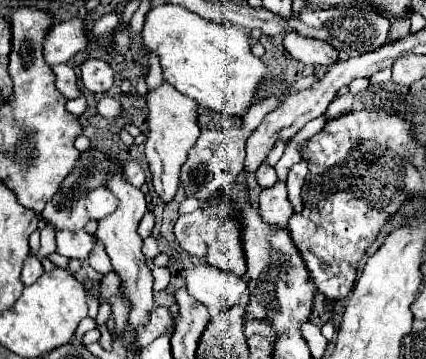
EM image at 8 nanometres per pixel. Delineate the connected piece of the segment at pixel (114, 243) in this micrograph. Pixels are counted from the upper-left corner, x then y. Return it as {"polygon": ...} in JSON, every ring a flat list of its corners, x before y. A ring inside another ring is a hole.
{"polygon":[[111,156,111,160,115,164,119,164,119,170,113,172,107,180,107,188,113,192,113,196,119,200,119,206,117,210,111,214,111,216,105,216,105,220,99,220,99,228,97,228,97,238,105,244,105,250,113,262,113,268,117,270,117,274,121,276,121,286,123,286,123,292,125,296,129,298,129,302,133,304,133,310,131,310,131,316,129,316,129,324,131,328,135,330,137,326,141,324,147,324,149,320,149,312,155,308,153,304,153,276,151,276,151,270,147,268,145,264,145,258,143,258,143,252,141,252,141,246,143,246,143,240,141,236,137,234,137,226,139,226,139,220,143,218,143,214,147,212,147,202,145,202,145,196,139,188,133,188,125,176,123,176,123,164,119,160,115,160]]}

